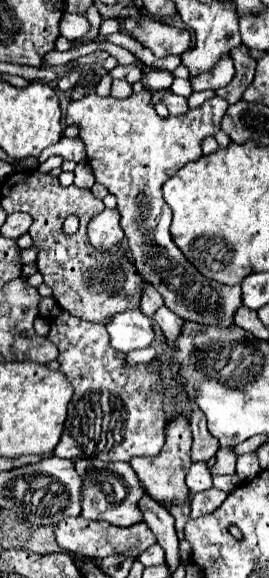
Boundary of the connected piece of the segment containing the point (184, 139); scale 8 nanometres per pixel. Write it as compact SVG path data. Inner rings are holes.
M150 70L144 78L146 78L148 88L142 90L140 94L132 94L130 98L124 98L124 100L116 100L116 98L110 98L110 96L100 98L92 88L90 92L86 92L86 96L82 100L76 100L76 102L68 104L64 124L66 126L76 124L80 128L78 138L86 146L86 160L94 170L96 182L104 184L108 188L108 192L112 196L116 196L116 200L118 200L120 226L126 234L134 264L136 264L138 272L160 292L160 296L164 298L166 308L170 308L182 320L198 322L202 326L232 326L234 314L242 306L240 288L238 286L224 286L224 284L218 284L214 280L208 280L184 258L184 254L180 252L180 248L174 244L174 240L170 236L172 212L170 212L168 204L164 204L164 198L162 198L162 184L170 176L174 176L182 166L186 166L188 162L194 162L202 156L200 142L206 136L212 136L216 130L220 130L220 120L222 120L228 104L224 104L224 100L220 100L216 96L216 98L208 100L206 104L202 104L200 108L196 108L196 110L192 110L184 116L160 118L154 112L154 108L150 106L150 98L152 98L150 90L156 90L160 86L170 86L174 76L166 70Z

